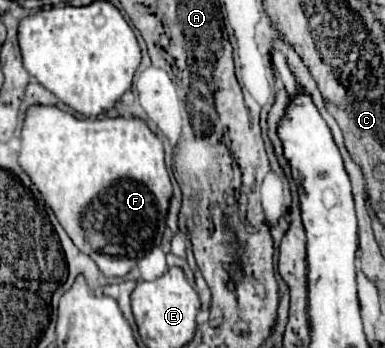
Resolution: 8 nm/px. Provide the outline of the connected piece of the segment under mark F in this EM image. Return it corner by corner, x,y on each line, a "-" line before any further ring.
34,104
26,110
18,162
56,214
72,242
88,254
104,276
126,276
146,252
160,246
172,184
164,166
162,140
142,118
86,118
58,106

